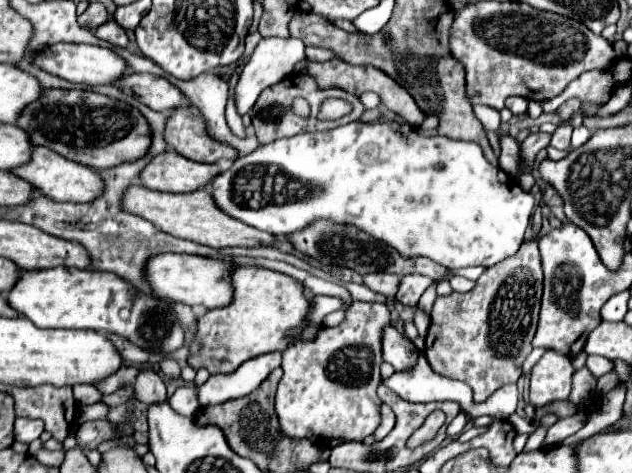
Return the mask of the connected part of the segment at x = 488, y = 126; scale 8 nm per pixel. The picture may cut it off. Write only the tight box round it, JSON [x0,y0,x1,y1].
[475,105,499,131]

